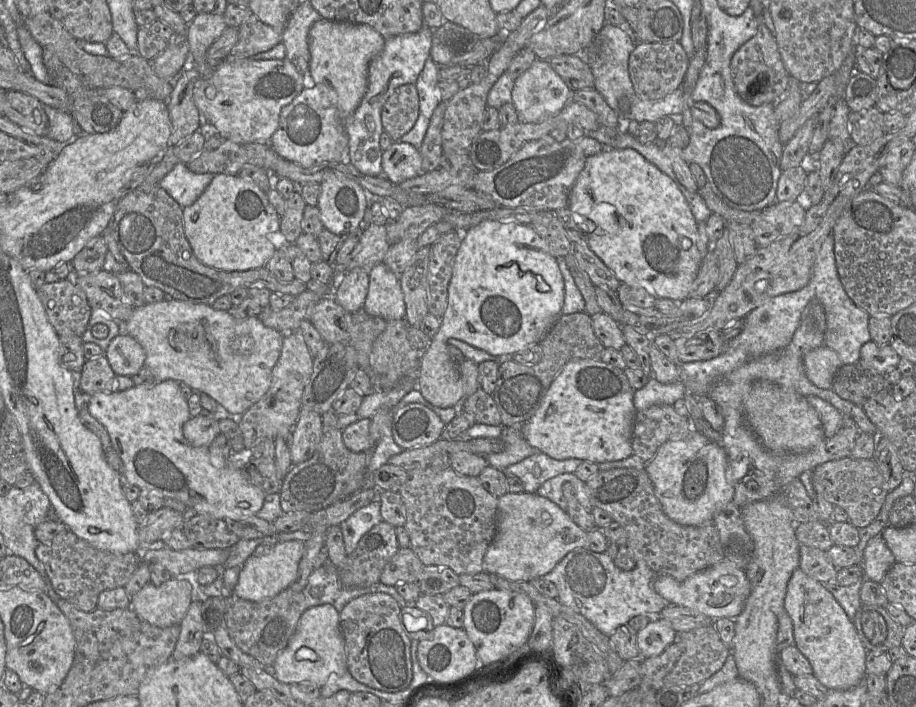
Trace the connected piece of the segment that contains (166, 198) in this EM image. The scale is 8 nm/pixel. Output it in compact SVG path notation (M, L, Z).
M160 186L149 192L128 191L118 202L109 230L113 235L121 253L126 259L129 269L138 274L146 287L156 287L171 295L175 300L193 304L212 306L220 297L230 295L237 288L265 287L271 292L287 293L297 296L306 290L306 283L294 279L290 283L278 281L265 267L226 272L204 265L198 260L184 233L183 208Z

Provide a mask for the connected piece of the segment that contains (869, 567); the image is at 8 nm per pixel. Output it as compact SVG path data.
M881 534L867 542L863 552L862 568L864 579L880 584L883 577L895 563L894 555L886 545Z

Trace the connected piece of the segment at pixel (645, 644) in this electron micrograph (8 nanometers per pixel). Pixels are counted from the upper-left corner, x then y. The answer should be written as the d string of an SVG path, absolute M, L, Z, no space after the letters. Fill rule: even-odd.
M661 618L651 621L637 633L637 646L643 658L660 655L675 641L676 631Z

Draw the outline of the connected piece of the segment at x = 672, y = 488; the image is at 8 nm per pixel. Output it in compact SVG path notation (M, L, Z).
M693 427L690 435L683 440L667 441L656 452L654 458L646 462L654 492L664 513L674 522L683 526L699 526L705 522L713 522L715 514L734 497L734 488L726 478L727 456L723 446L711 442Z

